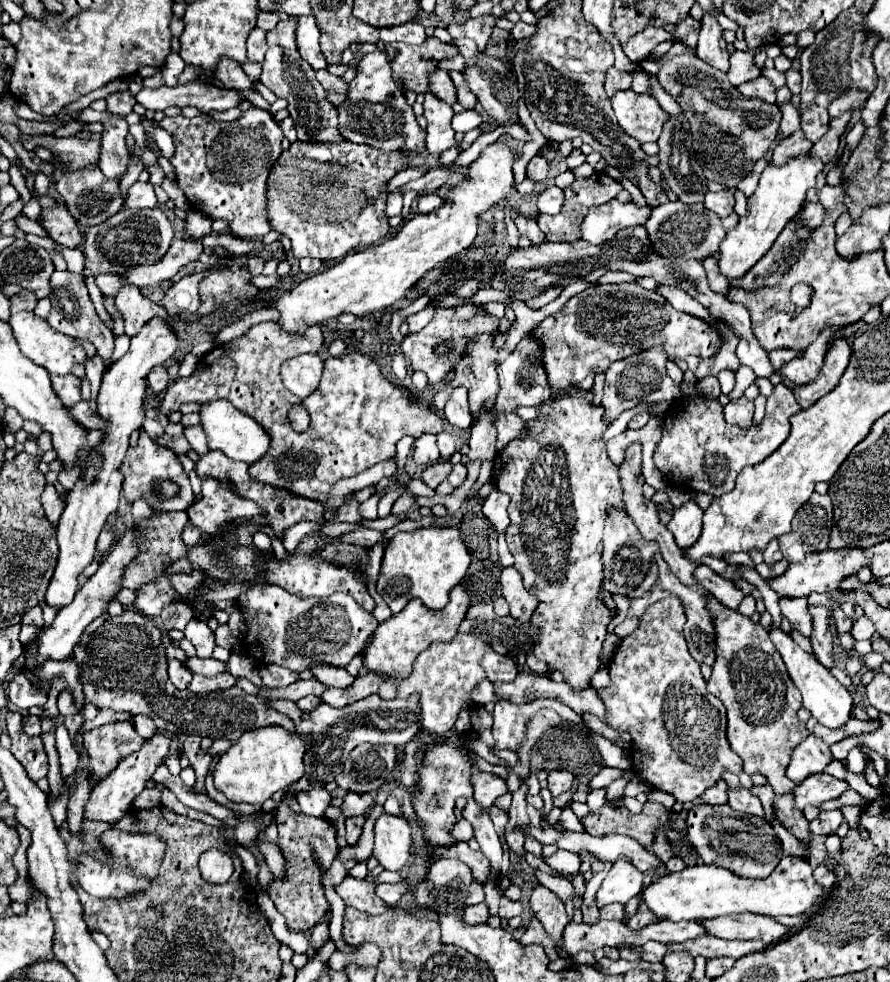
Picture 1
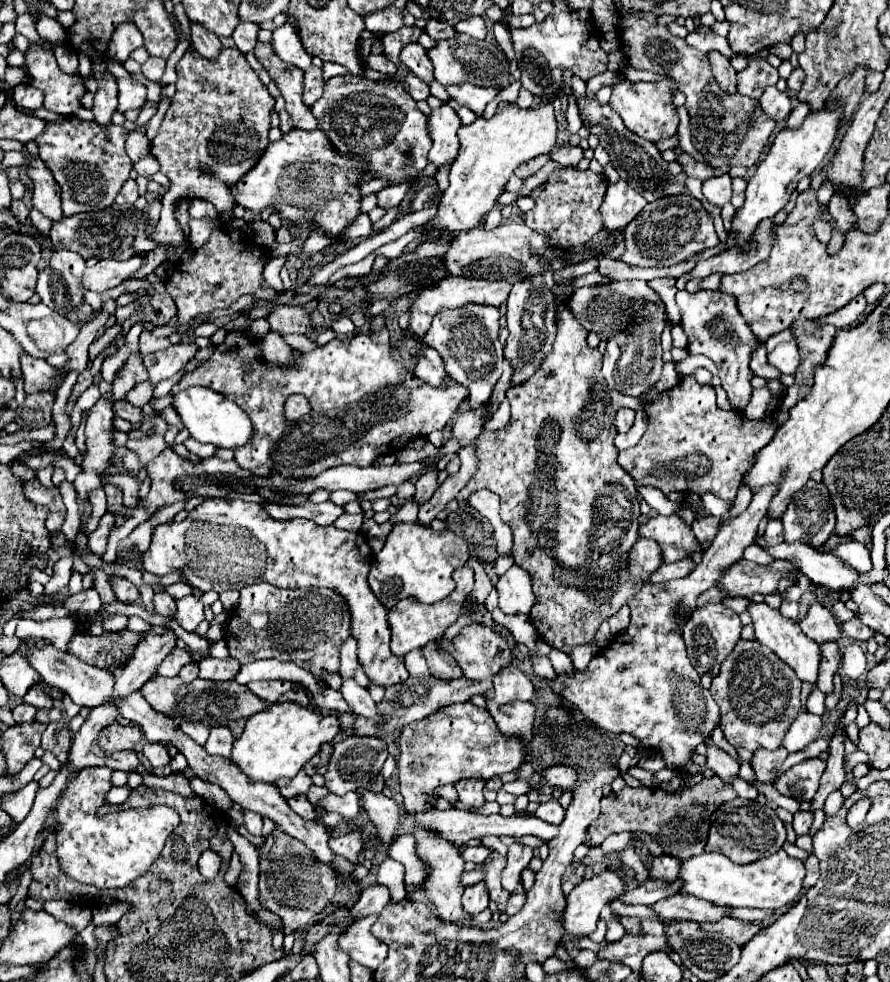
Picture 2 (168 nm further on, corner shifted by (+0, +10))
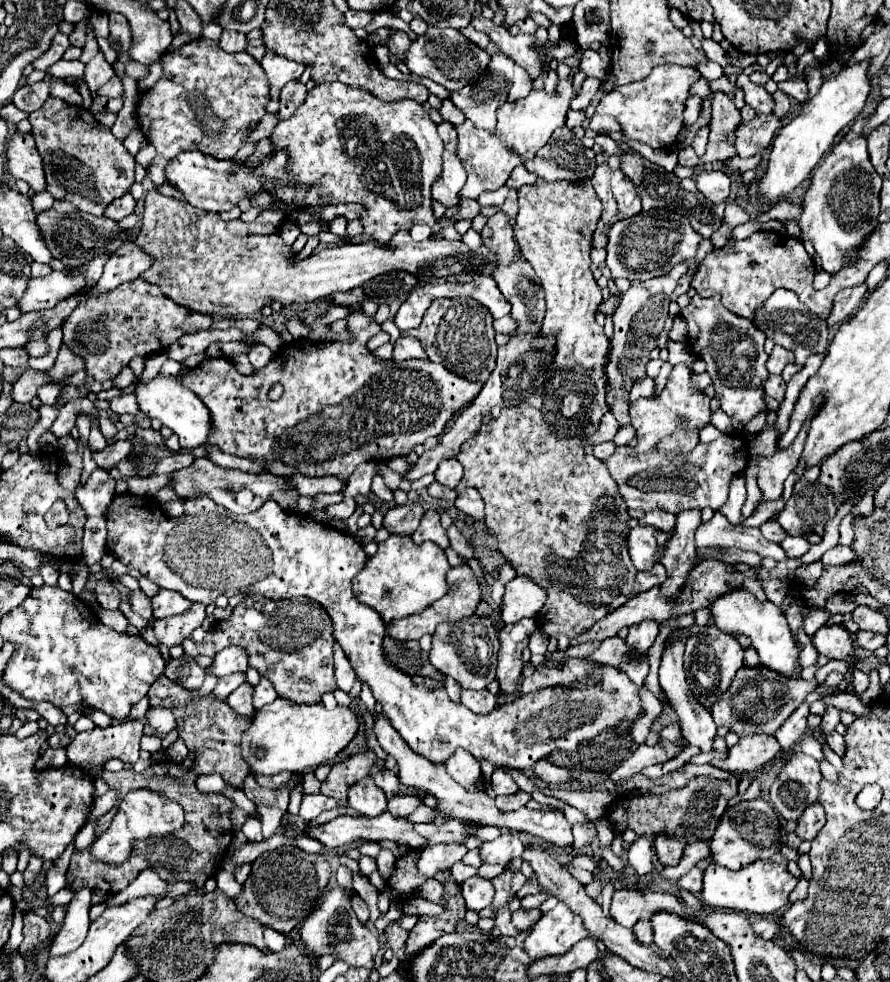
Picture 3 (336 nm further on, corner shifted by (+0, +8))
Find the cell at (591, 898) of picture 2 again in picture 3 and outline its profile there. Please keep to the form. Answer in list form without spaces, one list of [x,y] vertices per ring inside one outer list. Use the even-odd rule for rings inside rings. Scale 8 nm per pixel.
[[[558,904],[532,926],[530,934],[524,938],[524,952],[532,960],[562,956],[584,938],[586,930],[582,918],[572,914],[566,904]]]

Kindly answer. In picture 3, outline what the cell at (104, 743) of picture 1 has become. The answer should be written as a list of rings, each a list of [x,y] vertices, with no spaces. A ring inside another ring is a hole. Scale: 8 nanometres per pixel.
[[[126,720],[108,728],[94,728],[80,732],[68,744],[68,762],[76,768],[90,764],[106,764],[110,758],[118,758],[124,764],[134,764],[140,758],[140,738],[144,724],[140,720]]]

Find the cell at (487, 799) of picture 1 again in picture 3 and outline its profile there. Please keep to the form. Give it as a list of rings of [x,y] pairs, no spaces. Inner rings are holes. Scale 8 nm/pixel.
[[[494,770],[492,788],[494,788],[496,794],[516,794],[516,792],[520,792],[520,788],[516,786],[516,782],[510,778],[510,774],[506,770]]]

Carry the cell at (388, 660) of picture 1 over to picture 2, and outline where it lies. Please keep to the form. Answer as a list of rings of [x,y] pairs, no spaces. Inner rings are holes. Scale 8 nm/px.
[[[462,566],[452,576],[456,582],[456,590],[448,598],[444,598],[442,602],[426,606],[422,602],[414,602],[414,598],[410,598],[410,600],[406,598],[406,600],[400,600],[392,610],[388,610],[388,624],[390,624],[390,632],[392,632],[390,650],[394,656],[404,658],[410,650],[426,646],[430,640],[440,638],[444,634],[444,630],[456,622],[456,618],[460,616],[464,600],[468,598],[468,594],[474,588],[474,572],[470,566]]]

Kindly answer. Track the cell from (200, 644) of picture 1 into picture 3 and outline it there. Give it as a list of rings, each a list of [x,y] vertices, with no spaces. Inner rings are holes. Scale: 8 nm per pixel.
[[[160,588],[160,592],[150,598],[150,602],[154,608],[154,618],[170,618],[190,608],[190,600],[186,600],[180,592],[164,588]]]

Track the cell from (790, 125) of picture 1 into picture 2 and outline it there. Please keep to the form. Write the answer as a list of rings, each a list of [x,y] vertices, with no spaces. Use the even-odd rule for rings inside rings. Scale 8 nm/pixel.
[[[768,86],[760,98],[762,108],[766,110],[766,114],[770,118],[774,118],[776,122],[782,122],[790,116],[792,112],[792,100],[786,92],[780,92],[776,86]]]

